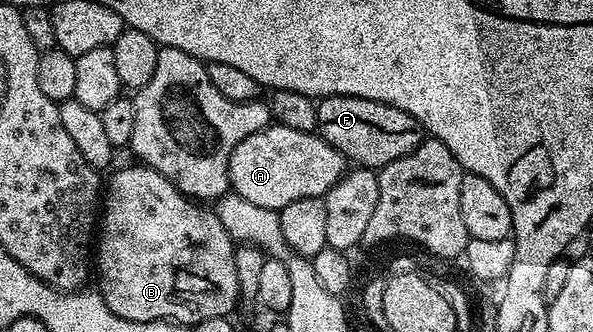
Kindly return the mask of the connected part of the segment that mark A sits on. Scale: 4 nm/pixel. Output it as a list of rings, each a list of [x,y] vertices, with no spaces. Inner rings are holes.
[[[270,125],[259,133],[251,133],[251,137],[243,137],[243,141],[235,145],[229,162],[229,186],[232,194],[251,201],[251,205],[263,205],[263,209],[280,213],[287,205],[291,205],[291,201],[299,201],[303,197],[322,198],[345,176],[346,170],[345,156],[339,154],[320,135],[311,131]]]

